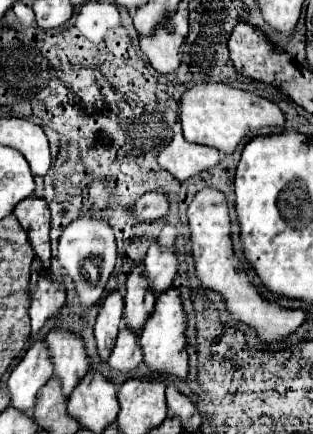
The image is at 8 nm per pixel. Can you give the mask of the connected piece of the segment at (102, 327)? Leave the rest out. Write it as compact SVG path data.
M113 291L111 295L107 295L95 323L95 341L101 361L107 361L115 347L115 339L121 327L121 315L123 315L123 295L119 291Z

